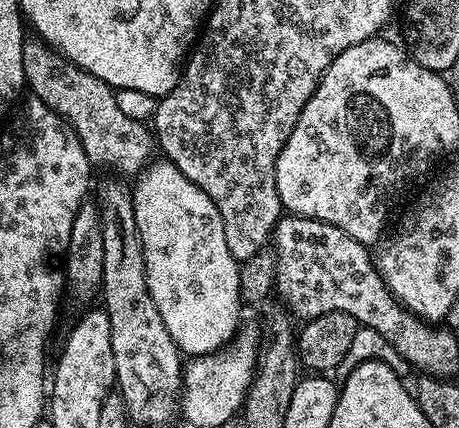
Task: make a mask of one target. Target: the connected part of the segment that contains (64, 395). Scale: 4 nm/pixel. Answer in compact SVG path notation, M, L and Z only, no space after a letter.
M103 307L92 308L72 328L68 342L64 346L64 354L60 362L56 381L51 381L50 396L60 396L64 404L98 404L102 407L104 400L110 396L116 380L116 359L112 349L112 326L108 313Z

